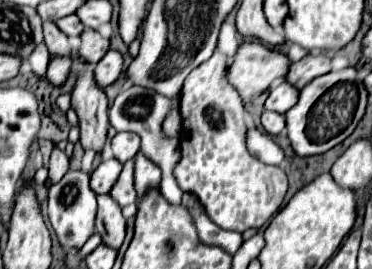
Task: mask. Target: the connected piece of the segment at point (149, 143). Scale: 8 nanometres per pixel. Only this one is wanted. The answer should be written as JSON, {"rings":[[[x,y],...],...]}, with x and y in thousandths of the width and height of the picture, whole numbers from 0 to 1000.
{"rings":[[[355,320],[333,342],[323,342],[301,387],[301,401],[290,409],[296,431],[296,461],[323,491],[323,483],[349,483],[366,491],[382,513],[382,565],[392,565],[392,580],[403,595],[414,595],[425,610],[425,625],[435,632],[435,669],[430,669],[430,706],[446,729],[452,751],[484,758],[489,743],[489,706],[478,699],[478,677],[468,677],[468,617],[484,595],[484,550],[478,550],[478,513],[457,513],[441,498],[441,446],[457,424],[457,401],[478,394],[478,357],[468,357],[468,372],[446,372],[446,357],[403,335],[403,327],[382,327],[382,320]]]}

